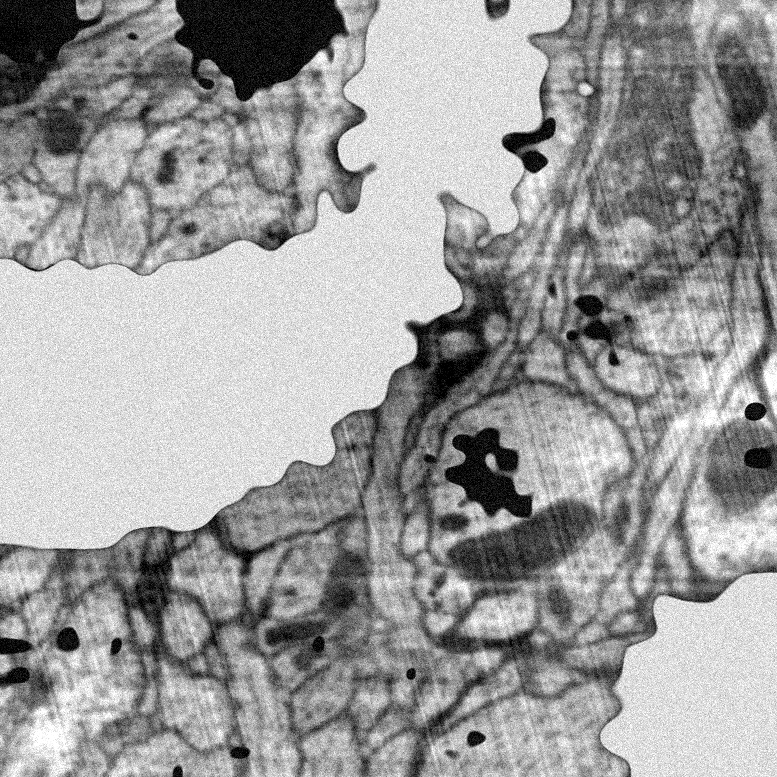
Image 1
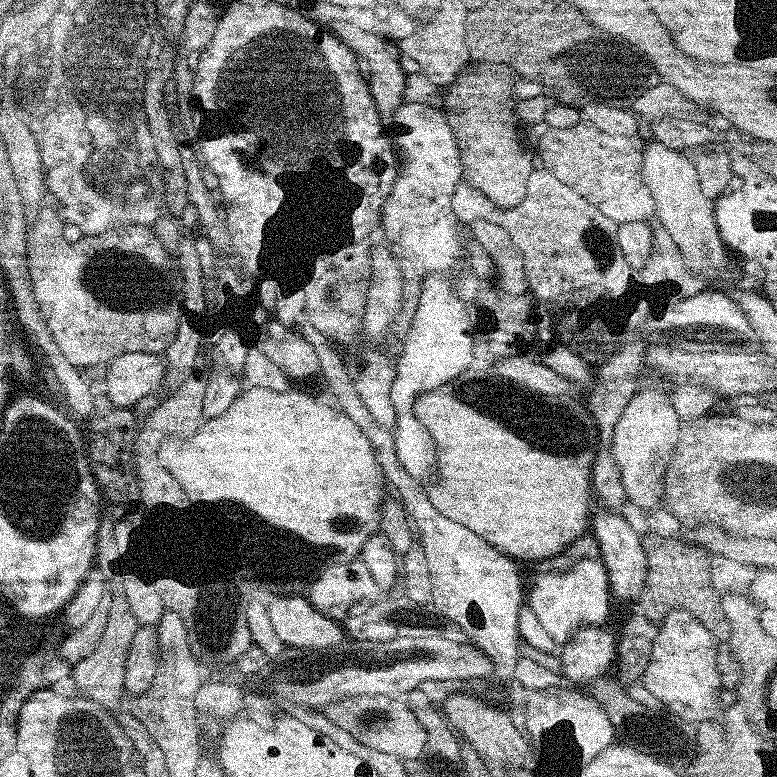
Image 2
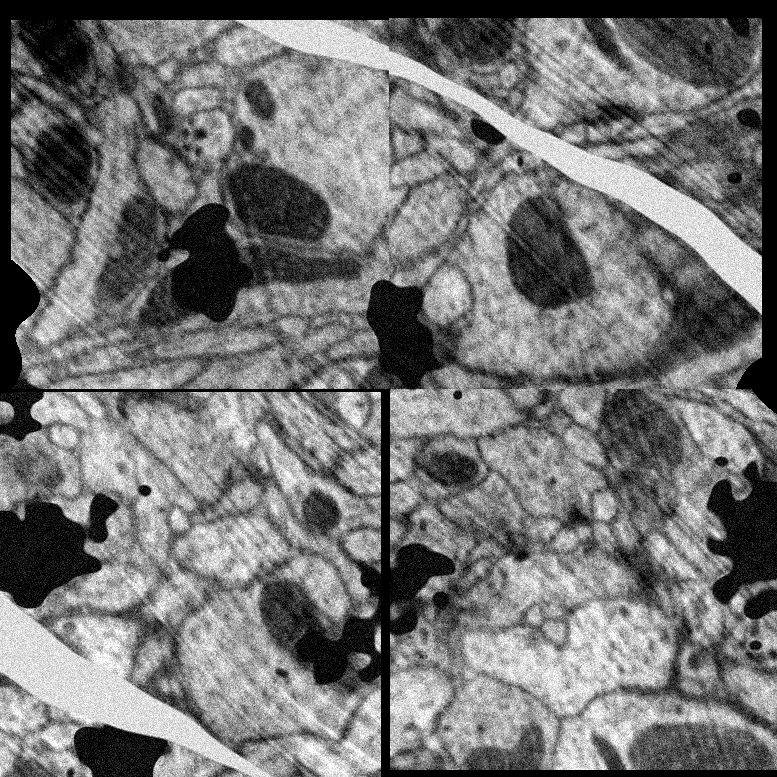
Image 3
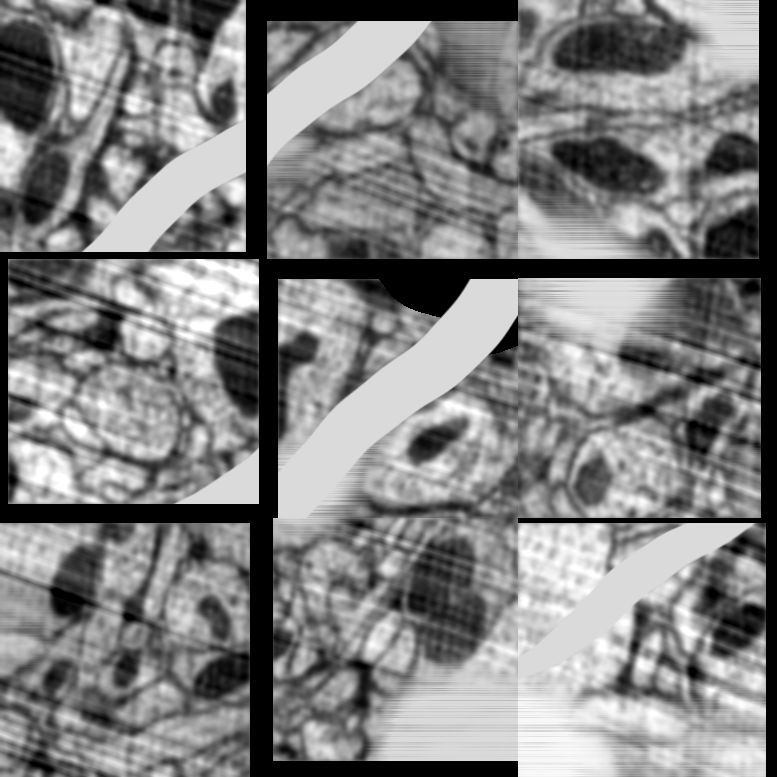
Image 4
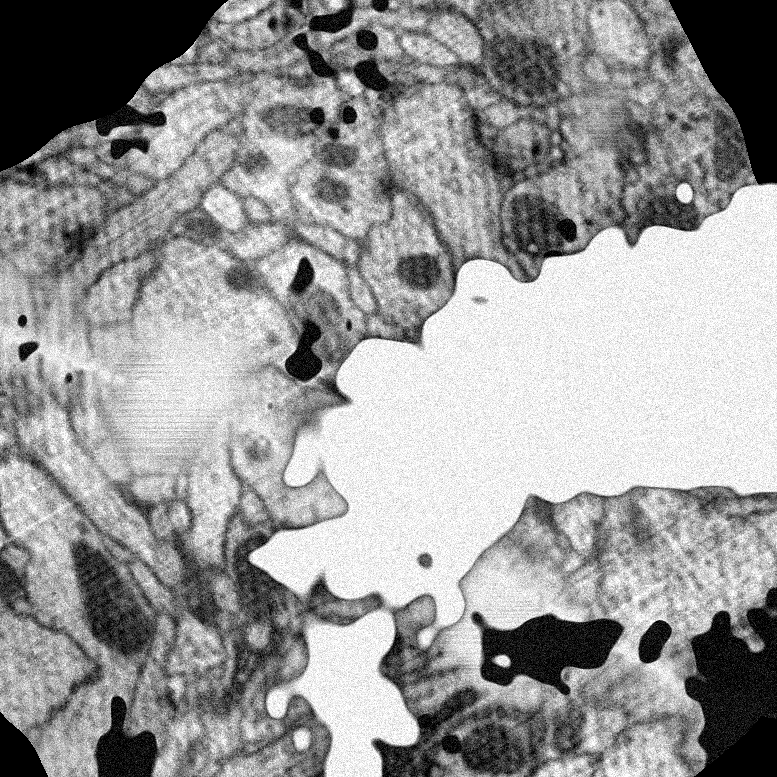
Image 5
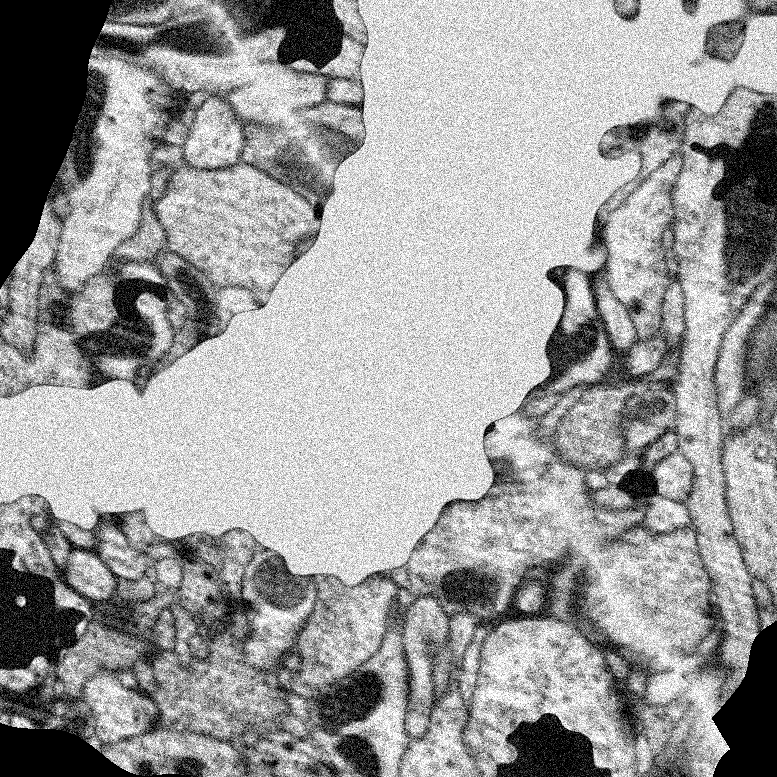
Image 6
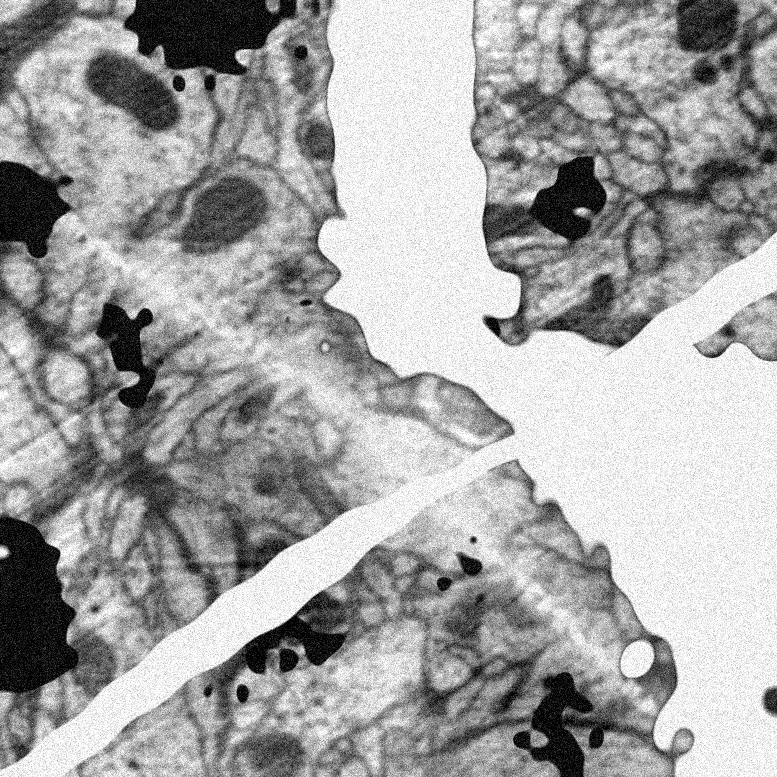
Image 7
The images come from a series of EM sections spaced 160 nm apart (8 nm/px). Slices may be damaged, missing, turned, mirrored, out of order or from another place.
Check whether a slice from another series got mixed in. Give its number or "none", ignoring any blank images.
none

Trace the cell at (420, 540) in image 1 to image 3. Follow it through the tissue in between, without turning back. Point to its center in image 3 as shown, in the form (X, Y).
(191, 100)

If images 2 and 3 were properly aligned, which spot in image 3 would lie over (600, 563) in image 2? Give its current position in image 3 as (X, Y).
(161, 611)

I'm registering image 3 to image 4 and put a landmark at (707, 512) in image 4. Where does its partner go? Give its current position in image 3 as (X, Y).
(695, 584)

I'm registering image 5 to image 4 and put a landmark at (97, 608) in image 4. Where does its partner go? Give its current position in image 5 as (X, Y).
(256, 249)

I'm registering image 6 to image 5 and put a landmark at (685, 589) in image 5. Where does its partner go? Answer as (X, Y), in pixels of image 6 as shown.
(663, 586)

